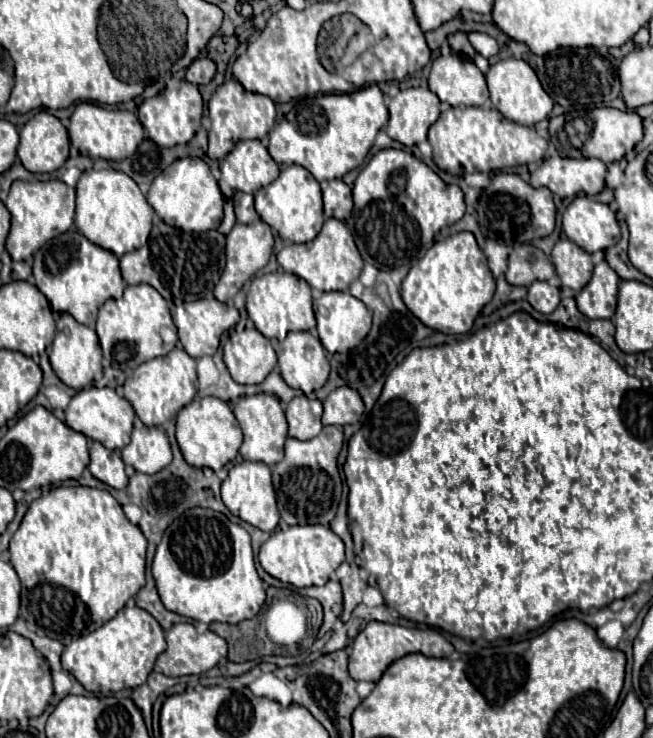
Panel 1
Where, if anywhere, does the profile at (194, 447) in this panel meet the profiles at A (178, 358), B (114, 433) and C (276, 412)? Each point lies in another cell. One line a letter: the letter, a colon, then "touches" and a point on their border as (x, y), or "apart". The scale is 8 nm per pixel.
A: touches (183, 407)
B: apart
C: touches (240, 429)

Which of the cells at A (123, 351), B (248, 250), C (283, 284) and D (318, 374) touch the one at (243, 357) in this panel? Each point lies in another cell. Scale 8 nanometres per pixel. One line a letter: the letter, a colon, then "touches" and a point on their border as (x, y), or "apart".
A: apart
B: apart
C: touches (262, 334)
D: touches (276, 355)

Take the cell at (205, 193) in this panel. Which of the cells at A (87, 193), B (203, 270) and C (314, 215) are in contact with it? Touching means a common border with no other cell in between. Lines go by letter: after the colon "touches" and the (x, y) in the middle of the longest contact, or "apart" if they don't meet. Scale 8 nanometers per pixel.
A: touches (150, 204)
B: touches (182, 229)
C: apart

